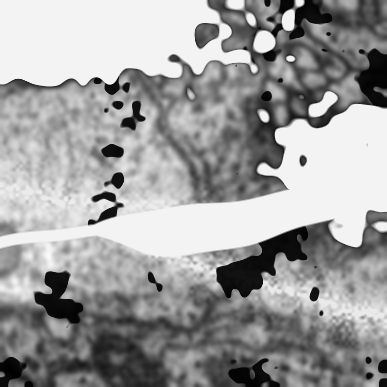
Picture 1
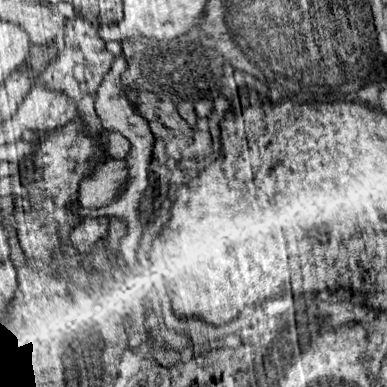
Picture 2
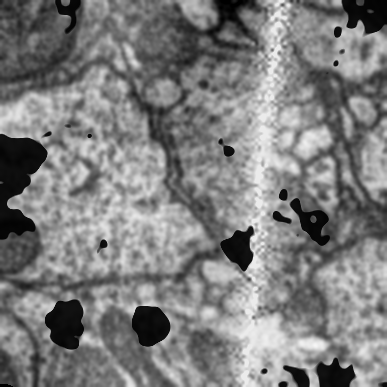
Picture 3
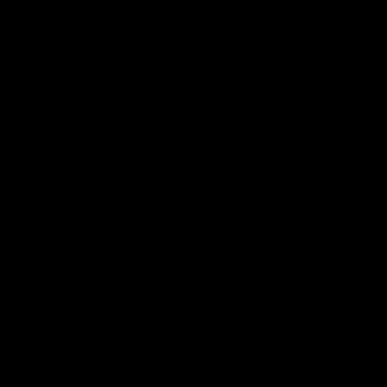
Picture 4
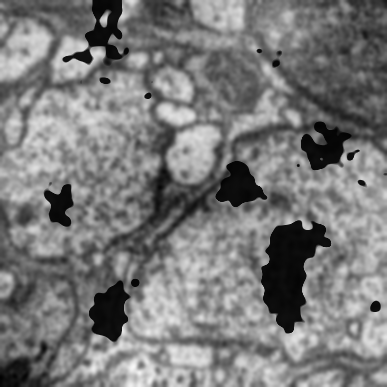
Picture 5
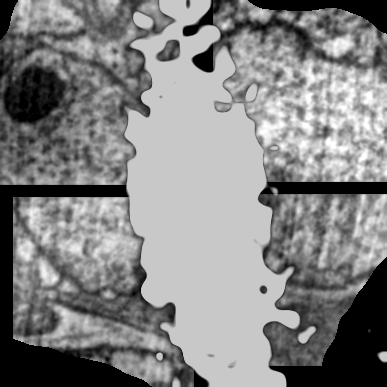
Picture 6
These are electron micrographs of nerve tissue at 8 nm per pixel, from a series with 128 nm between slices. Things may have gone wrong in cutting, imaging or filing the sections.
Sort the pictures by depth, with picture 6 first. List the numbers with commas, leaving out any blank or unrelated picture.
6, 5, 2, 1, 3

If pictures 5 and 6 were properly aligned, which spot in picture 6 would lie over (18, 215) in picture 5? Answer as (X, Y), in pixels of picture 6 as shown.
(26, 85)

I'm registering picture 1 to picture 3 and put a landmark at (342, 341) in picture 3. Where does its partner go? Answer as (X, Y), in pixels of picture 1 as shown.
(344, 356)

